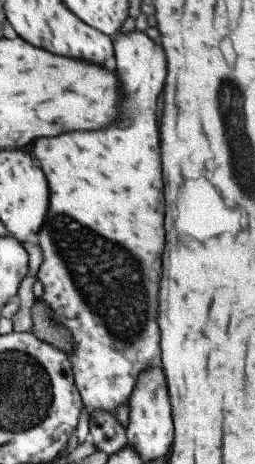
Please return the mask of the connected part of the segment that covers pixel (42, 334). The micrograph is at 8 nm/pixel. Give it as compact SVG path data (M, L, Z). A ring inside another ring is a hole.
M35 300L31 306L32 333L39 341L57 348L60 352L69 353L74 346L70 331L53 315L45 303Z

